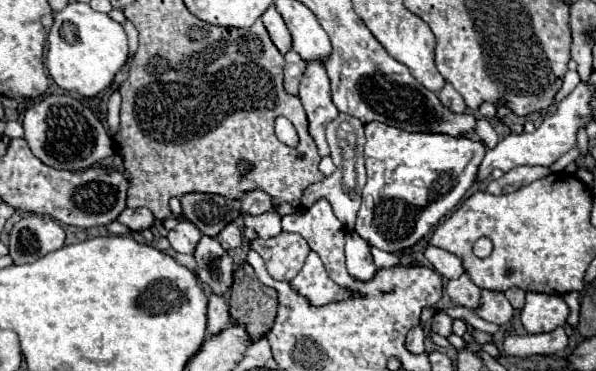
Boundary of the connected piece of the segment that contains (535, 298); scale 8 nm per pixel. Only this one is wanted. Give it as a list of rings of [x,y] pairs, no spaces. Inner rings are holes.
[[[526,293],[526,305],[522,309],[522,325],[528,333],[546,333],[566,323],[570,309],[560,295]]]

